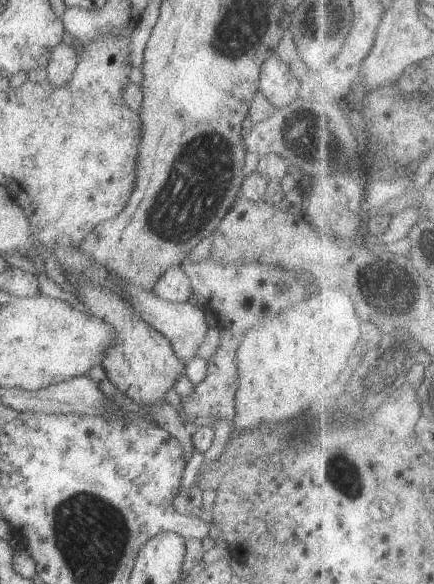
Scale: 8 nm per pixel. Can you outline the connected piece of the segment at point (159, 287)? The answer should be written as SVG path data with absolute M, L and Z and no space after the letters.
M171 266L152 286L152 292L173 303L187 303L193 296L189 278L181 266Z

